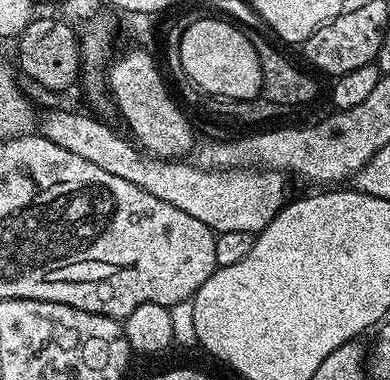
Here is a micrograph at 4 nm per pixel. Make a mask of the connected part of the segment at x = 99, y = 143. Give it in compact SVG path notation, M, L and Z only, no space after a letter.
M49 111L39 123L40 134L46 139L63 145L70 153L99 165L99 169L114 177L123 177L139 189L147 189L167 205L191 213L195 221L203 221L215 233L239 229L258 232L269 224L287 202L285 196L286 176L268 169L210 169L208 166L192 167L189 161L159 159L134 145L124 134L108 127L101 119L80 115L77 111Z

